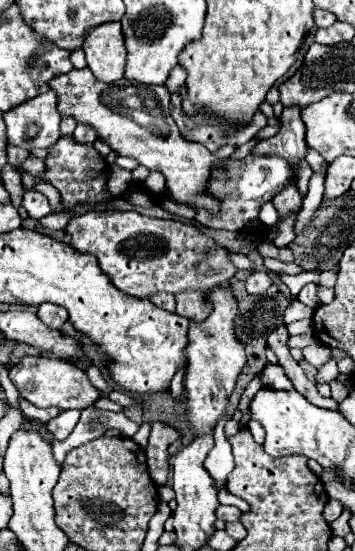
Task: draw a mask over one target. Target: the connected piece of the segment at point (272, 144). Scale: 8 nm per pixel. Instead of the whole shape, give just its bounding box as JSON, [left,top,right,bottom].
[252,105,306,171]

